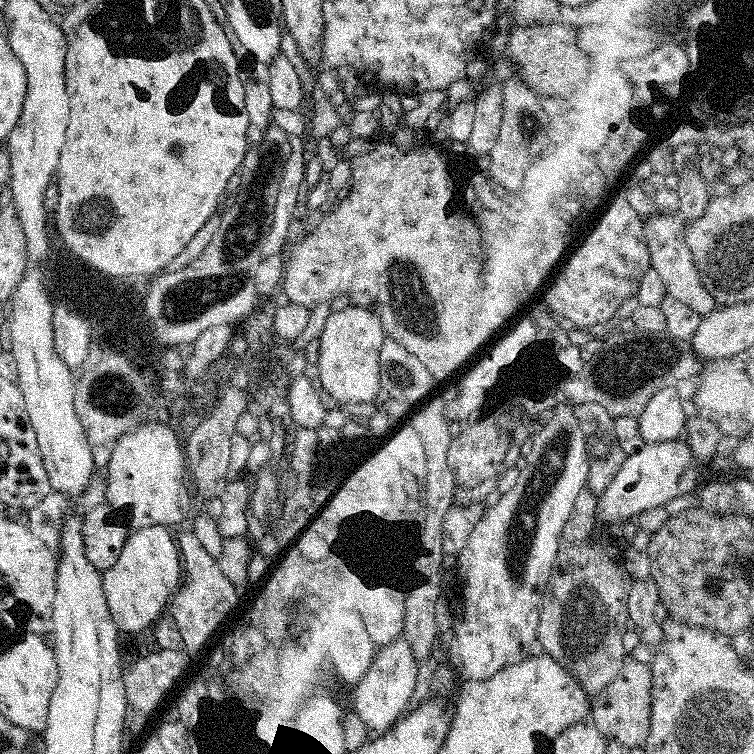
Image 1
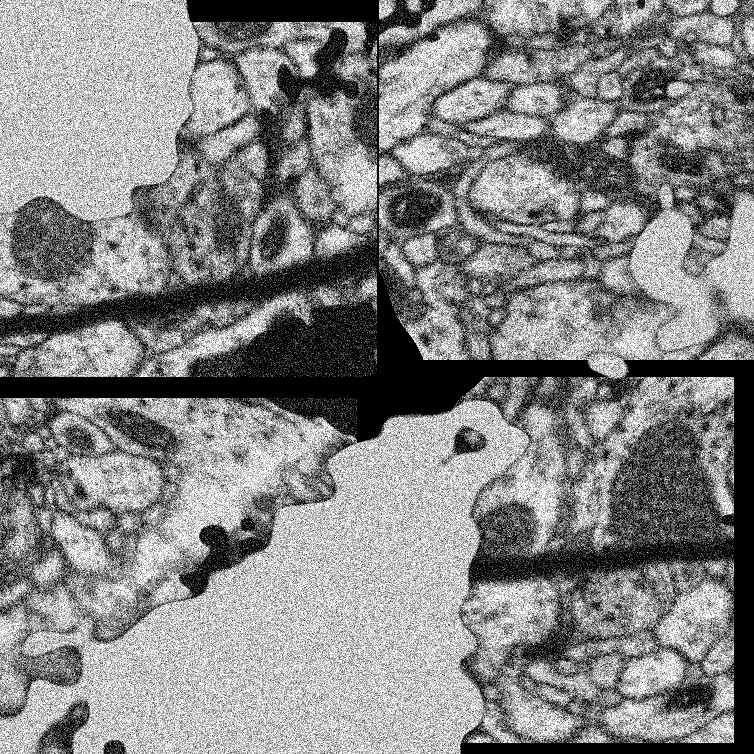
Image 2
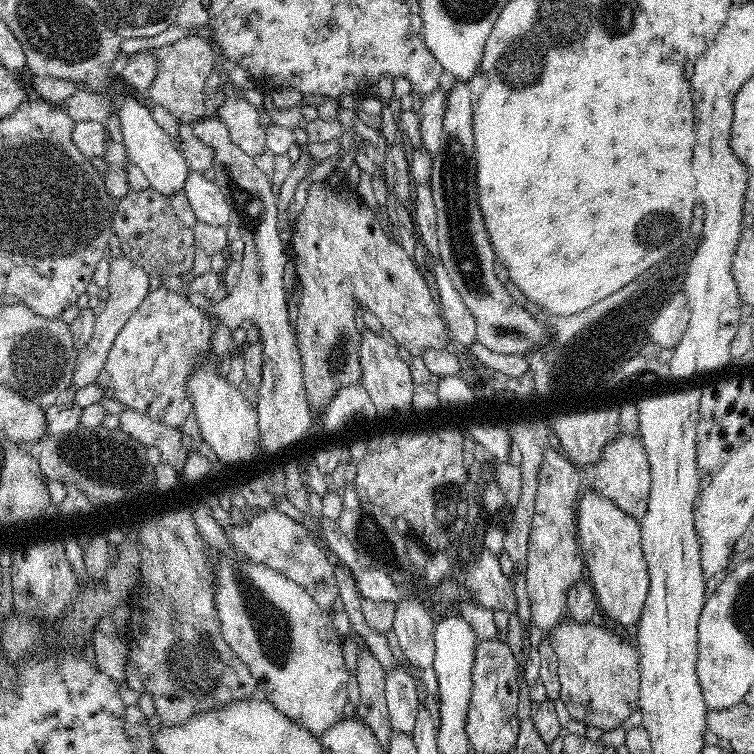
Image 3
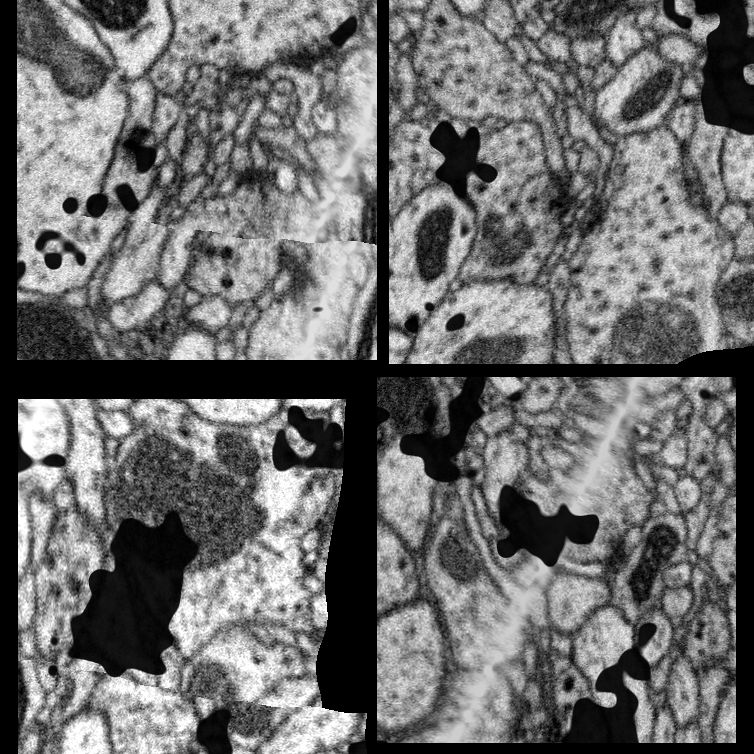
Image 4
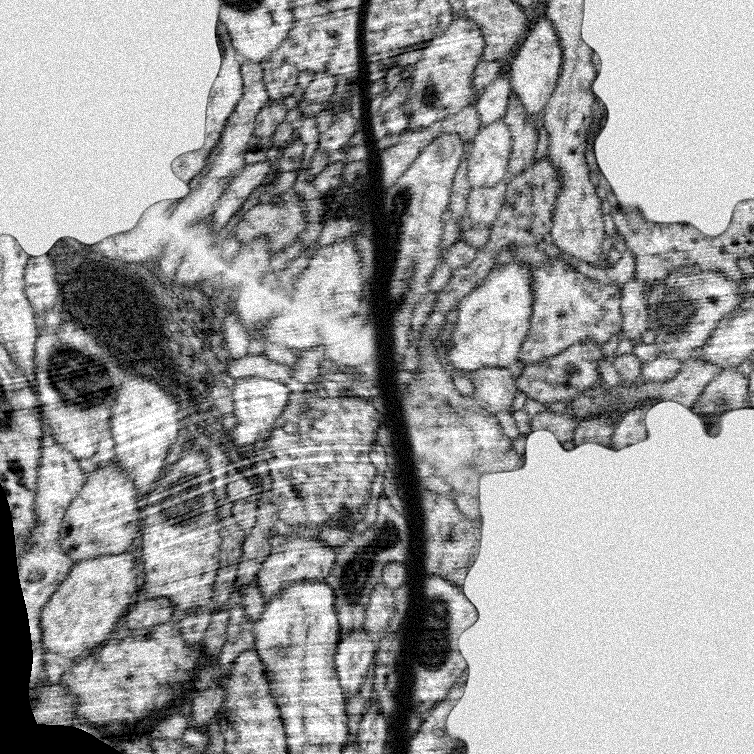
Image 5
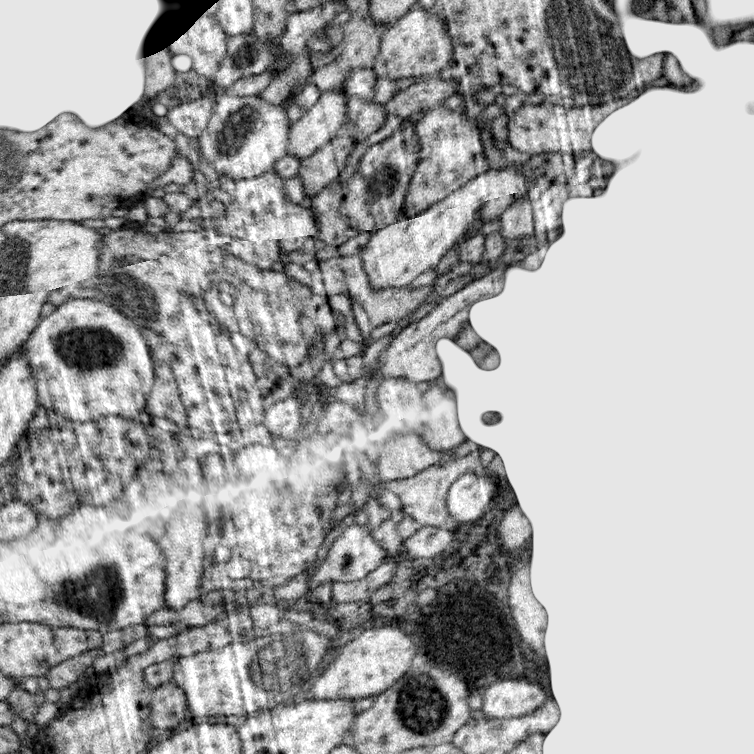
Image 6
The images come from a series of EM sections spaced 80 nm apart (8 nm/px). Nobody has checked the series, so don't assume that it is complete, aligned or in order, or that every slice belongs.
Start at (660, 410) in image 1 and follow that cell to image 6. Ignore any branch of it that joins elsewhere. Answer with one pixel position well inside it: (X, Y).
(316, 125)

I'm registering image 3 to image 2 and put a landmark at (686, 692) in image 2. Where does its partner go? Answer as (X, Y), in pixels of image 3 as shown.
(223, 173)

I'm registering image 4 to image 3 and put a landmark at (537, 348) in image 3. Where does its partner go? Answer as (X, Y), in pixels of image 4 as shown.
(91, 313)

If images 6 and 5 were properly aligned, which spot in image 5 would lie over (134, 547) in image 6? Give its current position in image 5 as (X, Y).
(329, 603)

